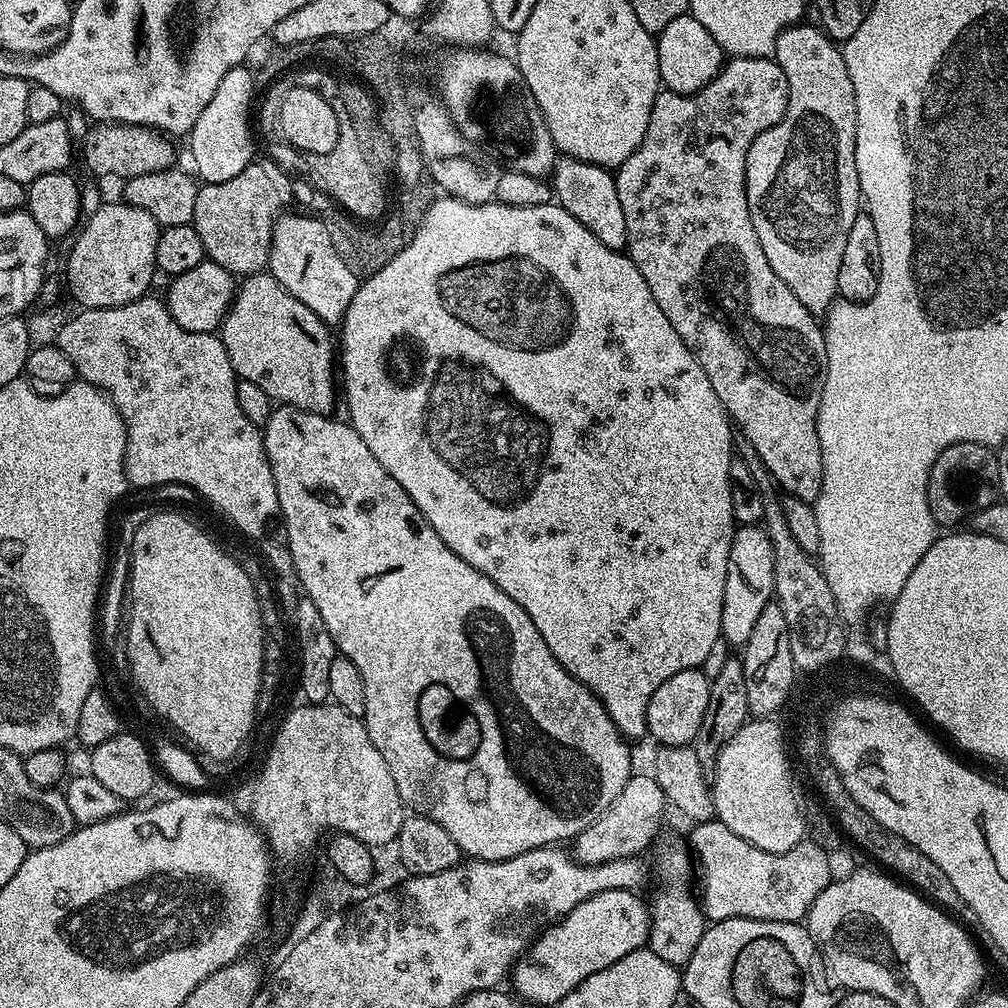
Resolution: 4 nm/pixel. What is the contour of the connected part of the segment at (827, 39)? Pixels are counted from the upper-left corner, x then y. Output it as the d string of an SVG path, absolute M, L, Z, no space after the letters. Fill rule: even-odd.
M801 22L791 24L782 34L778 34L778 42L774 59L778 66L786 74L786 86L788 87L788 105L786 114L770 130L758 134L746 154L746 202L750 206L750 222L754 222L754 230L758 233L758 242L762 245L762 251L766 253L766 262L770 262L770 270L790 286L794 298L806 306L813 314L827 313L832 306L832 301L837 299L838 270L842 267L842 254L846 251L846 238L850 234L850 226L854 226L854 218L861 215L862 197L860 183L858 182L858 170L856 169L856 95L854 94L854 82L850 78L850 70L846 70L846 62L841 45L833 40L823 28L815 23Z

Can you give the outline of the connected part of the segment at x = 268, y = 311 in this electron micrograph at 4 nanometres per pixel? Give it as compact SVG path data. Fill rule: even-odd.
M267 270L239 281L232 307L218 329L220 341L226 346L226 354L230 354L230 362L240 380L254 382L254 386L266 390L273 402L319 416L332 416L336 400L338 404L338 376L332 373L334 336L328 332L331 332L329 325L323 324L310 306L302 306L302 302L298 302L298 298L294 298L294 294L290 294L290 290L286 290L286 286L282 286L282 282Z

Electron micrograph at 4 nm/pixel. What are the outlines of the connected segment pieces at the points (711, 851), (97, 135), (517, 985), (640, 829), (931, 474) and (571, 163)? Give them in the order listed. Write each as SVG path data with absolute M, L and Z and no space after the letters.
M715 818L691 830L690 848L698 865L698 899L709 921L730 918L787 924L803 921L814 898L818 898L834 879L829 853L811 842L801 842L782 854L770 854L758 850L758 846L750 846L746 838L738 838L730 826Z
M103 122L92 126L84 136L84 164L91 175L124 176L131 178L142 174L154 174L166 170L177 163L176 148L167 135L155 130L141 128L135 124L106 124Z
M623 888L622 890L602 890L574 906L565 916L547 925L532 941L527 952L512 966L510 973L511 991L521 1000L528 1001L529 1005L552 1004L559 1005L570 990L574 990L590 974L598 974L598 970L606 970L606 966L614 966L618 958L626 958L634 950L645 947L648 943L650 930L650 908L636 897L635 891Z
M632 775L626 786L622 786L622 794L618 794L618 798L614 798L614 802L610 802L610 806L602 810L600 817L571 841L571 855L579 864L601 864L640 854L648 843L653 843L652 838L660 826L664 808L666 809L666 801L662 786L658 786L655 776Z
M955 444L942 454L934 462L934 466L928 472L928 505L934 514L937 525L952 524L948 526L960 526L963 522L971 521L976 513L986 510L991 504L997 503L1000 491L998 490L998 466L996 454L991 448L984 448L981 444Z
M561 155L552 167L550 183L555 203L574 214L574 218L578 218L578 222L582 222L582 226L586 226L586 230L590 230L590 234L602 242L602 246L615 252L627 249L626 217L622 215L622 205L618 199L616 177L609 169L582 162L573 156Z

